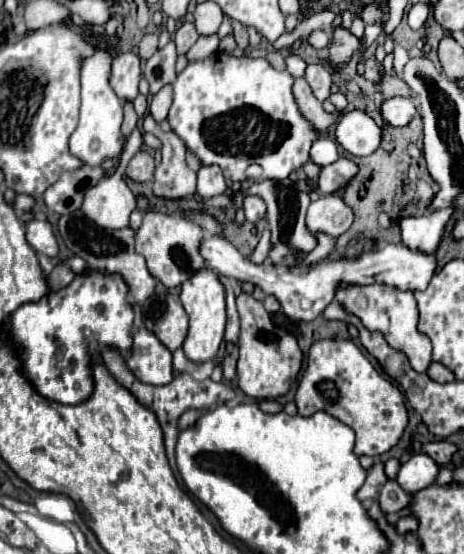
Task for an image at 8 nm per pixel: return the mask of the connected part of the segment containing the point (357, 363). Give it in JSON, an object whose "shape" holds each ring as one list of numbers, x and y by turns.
{"shape":[[318,340,312,344,306,372,296,390,296,406,302,416,312,416,314,412,324,410,350,426,356,432,354,452,358,456,380,456,388,452,398,444,408,424,402,392,390,380,380,376,350,340]]}

